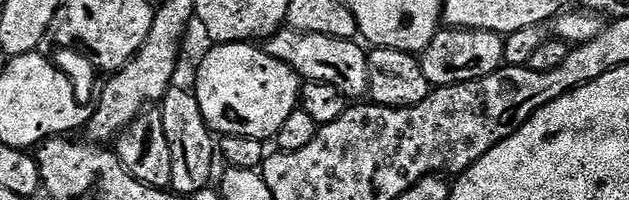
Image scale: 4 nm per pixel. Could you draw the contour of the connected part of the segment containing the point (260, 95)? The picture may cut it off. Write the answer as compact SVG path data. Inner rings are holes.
M213 44L211 48L196 69L194 84L198 107L202 107L202 115L209 129L216 135L246 135L259 141L275 138L282 123L286 123L288 116L298 107L301 78L297 77L289 65L278 63L278 59L270 59L270 55L266 55L263 48L255 44Z

